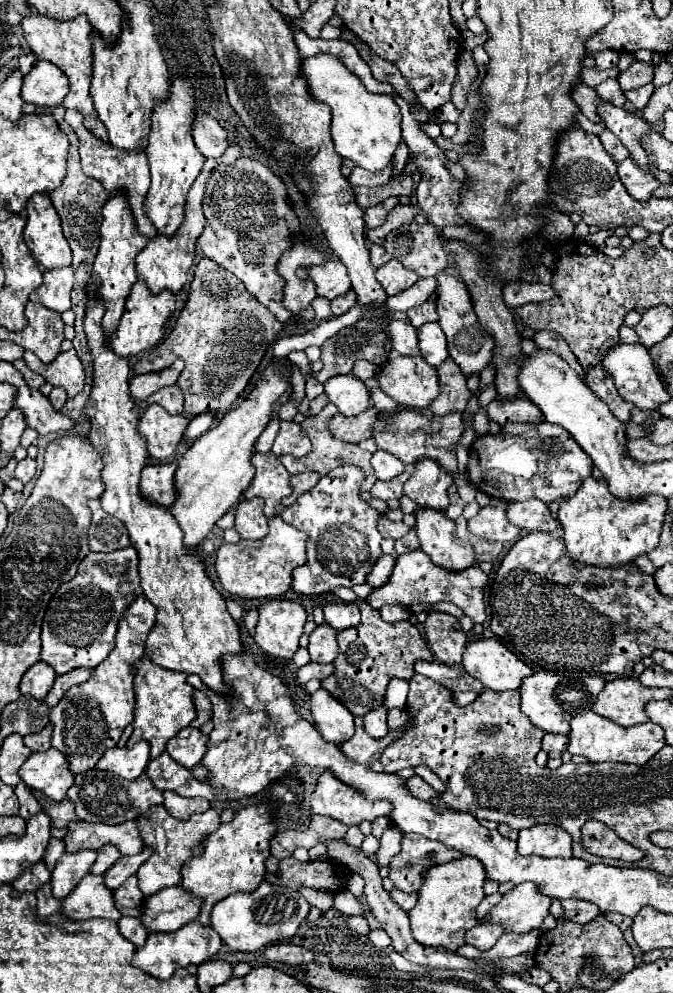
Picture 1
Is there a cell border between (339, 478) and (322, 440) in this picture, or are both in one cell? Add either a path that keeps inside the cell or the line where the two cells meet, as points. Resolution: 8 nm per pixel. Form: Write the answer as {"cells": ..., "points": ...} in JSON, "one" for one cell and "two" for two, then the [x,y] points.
{"cells":"two","points":[[320,477],[326,476],[331,470],[341,466],[353,465],[359,467],[364,472],[364,480],[360,485],[360,491]]}

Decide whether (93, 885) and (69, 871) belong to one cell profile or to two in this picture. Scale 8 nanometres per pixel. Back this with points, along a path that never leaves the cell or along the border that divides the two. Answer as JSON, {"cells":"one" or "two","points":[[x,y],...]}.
{"cells":"two","points":[[63,900],[63,898],[70,896],[71,892],[74,892],[75,888],[79,885],[79,882],[90,873]]}

